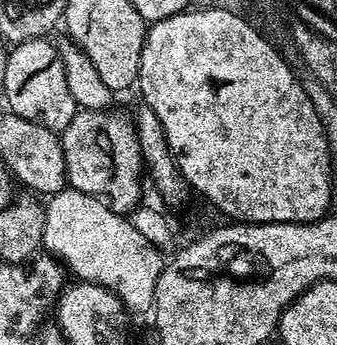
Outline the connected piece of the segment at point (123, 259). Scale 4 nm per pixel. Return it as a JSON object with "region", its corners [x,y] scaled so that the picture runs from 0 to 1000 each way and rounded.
{"region":[[[208,539],[148,571],[134,591],[134,661],[125,716],[178,765],[190,768],[214,803],[267,823],[312,829],[392,907],[451,901],[460,878],[460,843],[466,841],[466,806],[484,788],[487,745],[472,745],[475,722],[448,707],[409,667],[395,667],[386,635],[362,614],[323,609],[312,586],[300,586],[285,568],[252,562],[240,551]]]}

